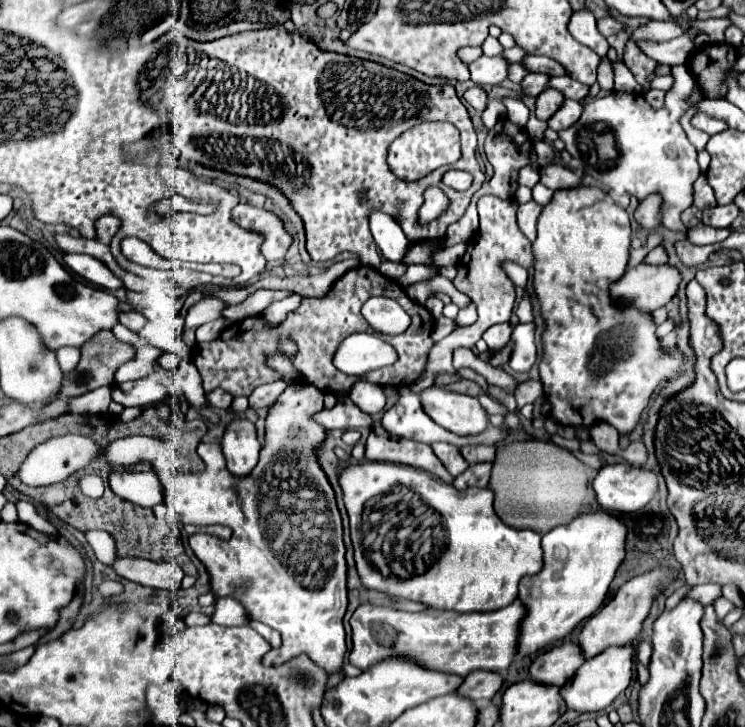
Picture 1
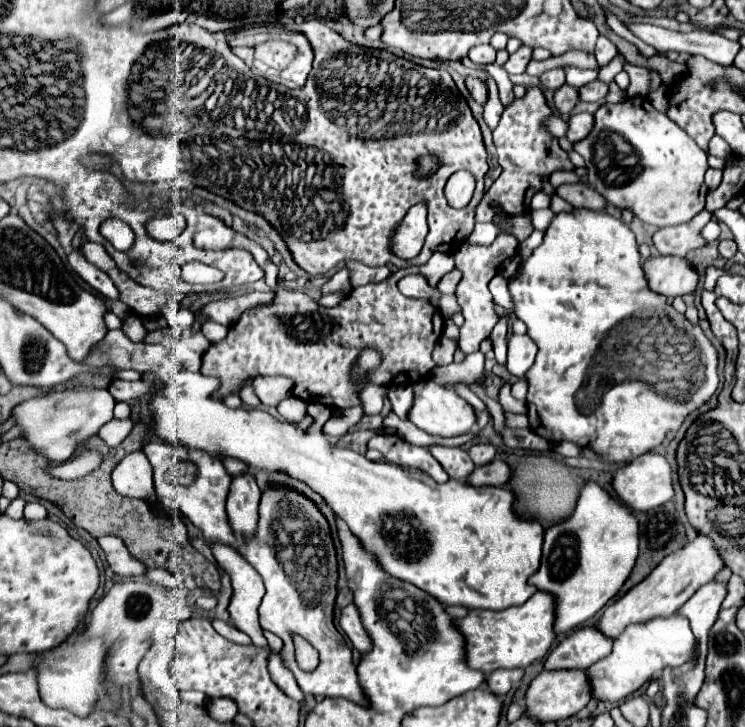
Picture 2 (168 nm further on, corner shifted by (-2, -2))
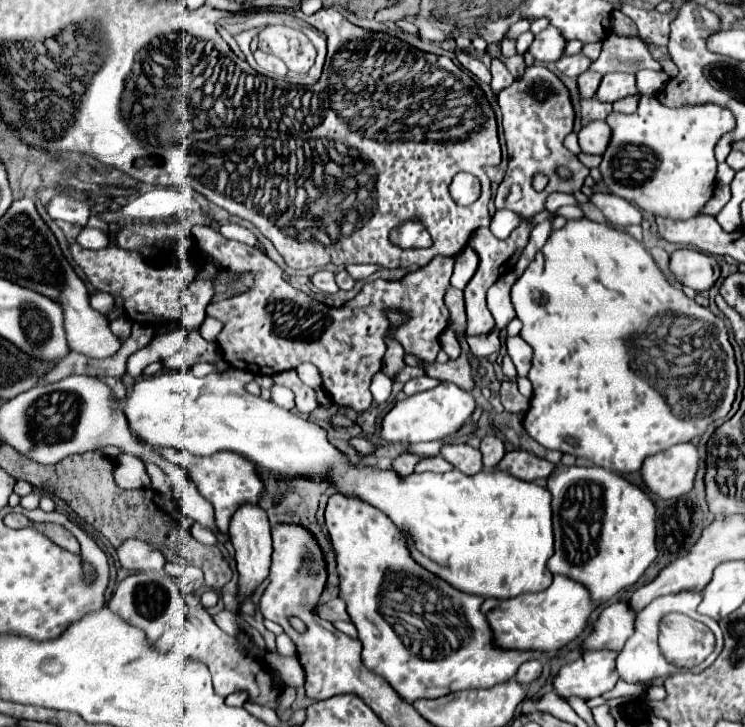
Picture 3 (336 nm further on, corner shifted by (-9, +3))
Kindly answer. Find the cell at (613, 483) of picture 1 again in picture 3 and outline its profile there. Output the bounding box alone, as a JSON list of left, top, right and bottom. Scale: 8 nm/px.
[643,443,699,499]

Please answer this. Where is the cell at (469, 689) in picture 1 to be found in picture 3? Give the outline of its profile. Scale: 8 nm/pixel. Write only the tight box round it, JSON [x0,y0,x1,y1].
[515,661,543,687]

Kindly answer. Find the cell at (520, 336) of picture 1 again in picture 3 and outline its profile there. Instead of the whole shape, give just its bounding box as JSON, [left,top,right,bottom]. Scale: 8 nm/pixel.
[505,335,533,377]

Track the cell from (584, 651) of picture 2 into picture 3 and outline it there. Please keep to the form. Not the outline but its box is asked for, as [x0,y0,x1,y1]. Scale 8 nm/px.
[583,601,637,651]

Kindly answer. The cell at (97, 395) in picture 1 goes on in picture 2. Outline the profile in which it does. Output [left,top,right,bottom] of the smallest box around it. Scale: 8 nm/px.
[12,390,116,462]

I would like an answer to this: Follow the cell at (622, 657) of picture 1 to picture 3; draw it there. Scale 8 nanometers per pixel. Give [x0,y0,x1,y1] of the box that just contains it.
[617,591,723,683]

